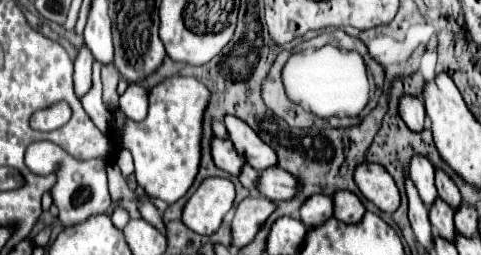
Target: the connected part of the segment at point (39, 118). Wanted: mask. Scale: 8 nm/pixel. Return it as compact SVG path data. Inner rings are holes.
M61 102L55 104L53 108L35 112L30 120L30 126L40 132L51 132L69 122L69 118L71 118L71 108L65 102Z

